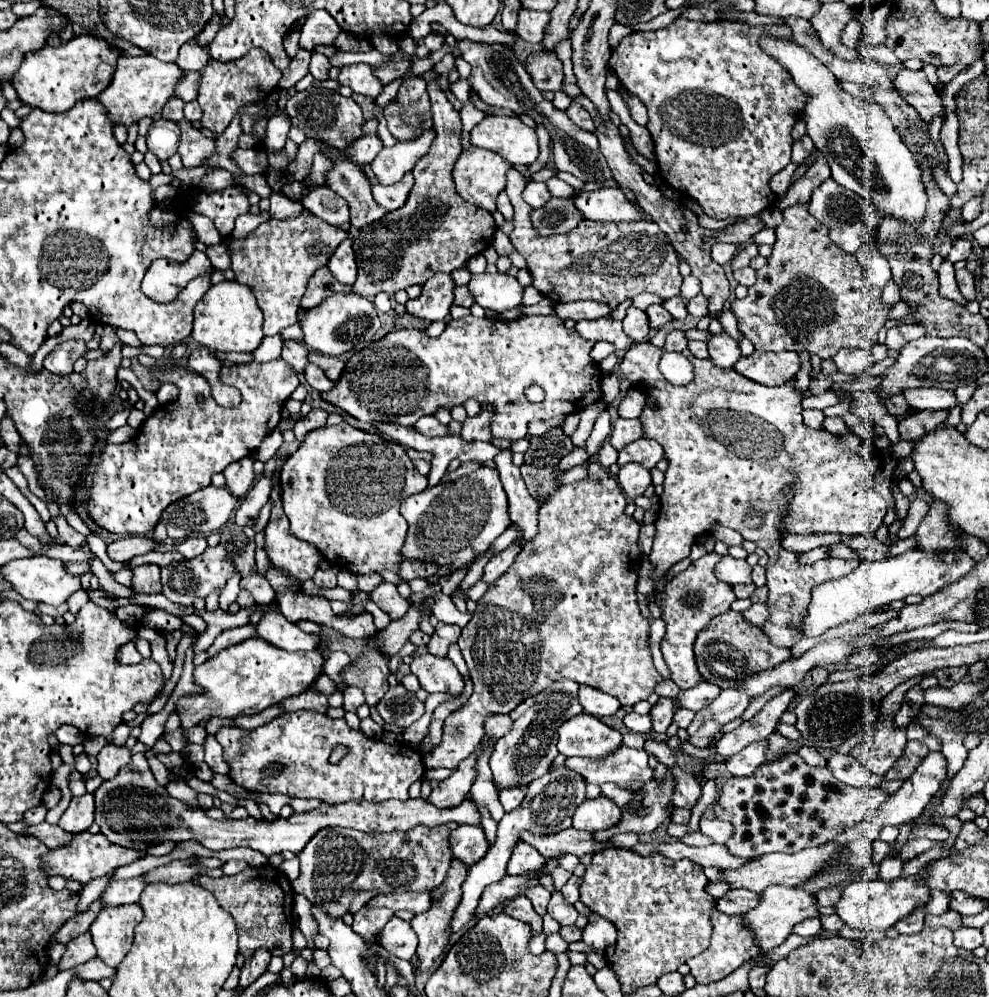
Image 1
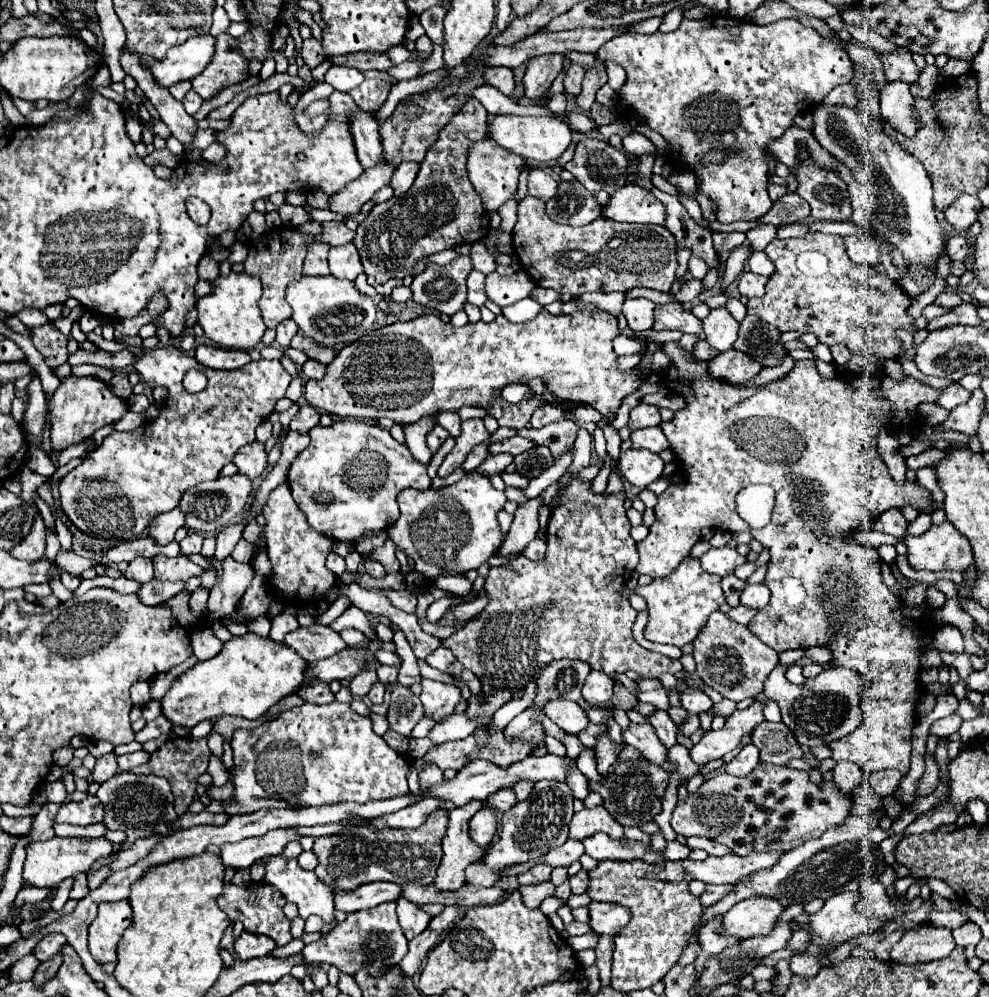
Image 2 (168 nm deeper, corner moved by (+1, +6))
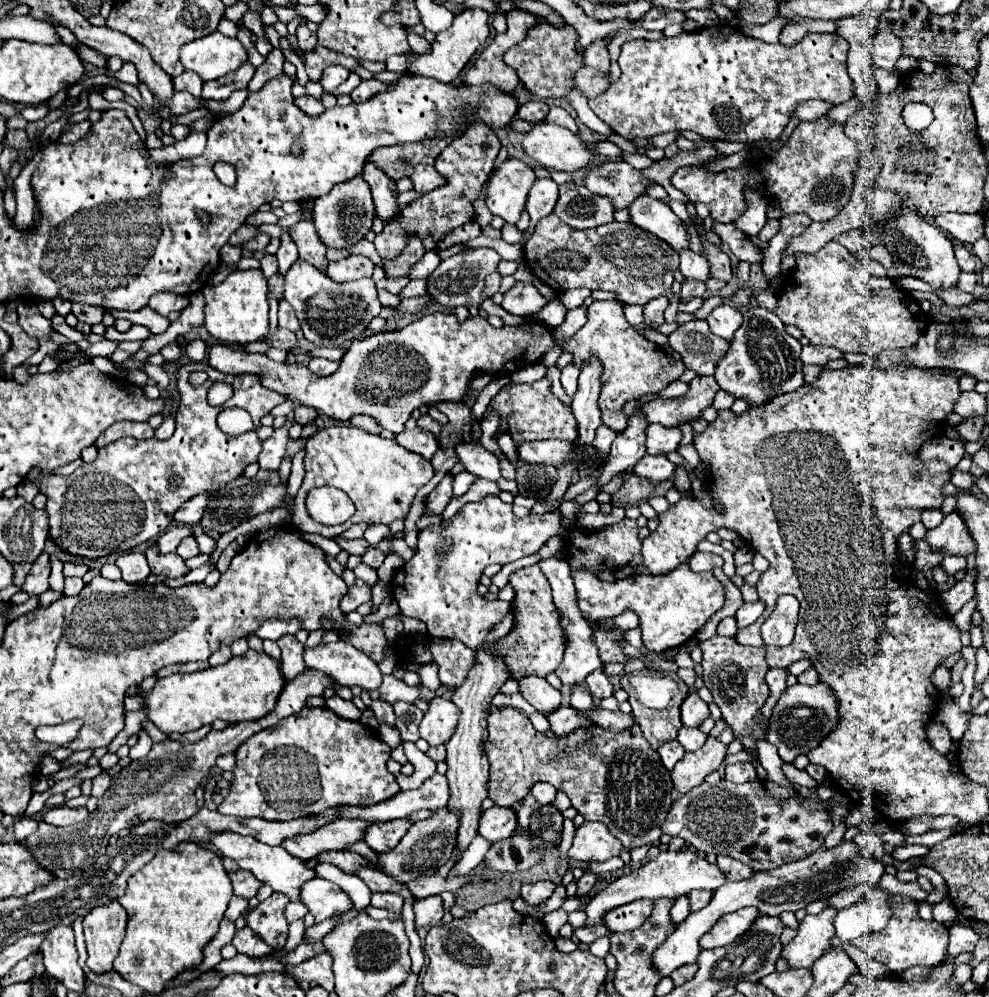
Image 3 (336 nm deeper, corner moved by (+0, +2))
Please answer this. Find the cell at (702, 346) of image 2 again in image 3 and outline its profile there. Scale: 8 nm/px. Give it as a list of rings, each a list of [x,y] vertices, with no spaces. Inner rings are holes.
[[[752,306],[744,312],[744,322],[736,330],[730,352],[716,366],[716,380],[734,398],[744,398],[748,408],[762,408],[780,394],[798,390],[804,384],[800,342],[786,334],[782,320],[766,308]]]

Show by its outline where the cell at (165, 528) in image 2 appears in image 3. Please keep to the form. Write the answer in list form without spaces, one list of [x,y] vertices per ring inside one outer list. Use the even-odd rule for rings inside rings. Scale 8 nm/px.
[[[202,492],[202,494],[190,498],[190,500],[188,500],[186,504],[182,504],[182,508],[174,514],[174,520],[176,520],[178,524],[190,524],[190,526],[198,524],[200,518],[202,518],[202,514],[204,514],[204,510],[206,510],[206,502],[208,502],[210,496],[212,496],[212,492]]]

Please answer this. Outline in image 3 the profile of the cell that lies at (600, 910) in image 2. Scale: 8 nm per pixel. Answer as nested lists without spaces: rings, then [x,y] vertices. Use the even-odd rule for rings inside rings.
[[[636,900],[634,904],[626,904],[610,912],[610,916],[606,916],[606,926],[612,932],[630,932],[646,922],[646,918],[652,914],[652,908],[654,900]]]

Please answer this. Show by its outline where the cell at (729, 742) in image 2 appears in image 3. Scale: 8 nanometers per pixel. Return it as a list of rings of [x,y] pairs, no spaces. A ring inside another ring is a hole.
[[[710,736],[698,752],[684,754],[684,758],[674,766],[674,770],[670,772],[674,788],[680,794],[686,794],[694,786],[700,786],[710,772],[720,768],[724,758],[726,758],[726,746]]]

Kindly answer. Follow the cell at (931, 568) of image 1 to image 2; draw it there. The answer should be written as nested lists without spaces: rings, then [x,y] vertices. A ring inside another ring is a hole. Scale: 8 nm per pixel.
[[[945,520],[925,534],[909,538],[907,560],[913,570],[965,572],[973,564],[973,550],[969,540]]]

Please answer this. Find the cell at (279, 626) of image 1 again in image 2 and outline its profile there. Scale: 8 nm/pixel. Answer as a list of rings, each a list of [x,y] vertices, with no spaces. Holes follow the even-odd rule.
[[[315,624],[309,628],[299,626],[295,632],[289,632],[285,636],[285,644],[293,648],[299,656],[303,656],[309,664],[329,658],[339,650],[347,648],[347,644],[339,638],[335,630],[321,624]]]

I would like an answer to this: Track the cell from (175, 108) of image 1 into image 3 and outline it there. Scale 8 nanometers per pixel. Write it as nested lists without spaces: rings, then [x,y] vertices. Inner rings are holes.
[[[182,72],[174,78],[174,90],[188,90],[192,96],[200,96],[202,90],[202,78],[196,72]]]

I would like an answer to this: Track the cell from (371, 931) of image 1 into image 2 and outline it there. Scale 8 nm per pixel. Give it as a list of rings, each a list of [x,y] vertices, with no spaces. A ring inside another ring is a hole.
[[[389,902],[389,904],[375,906],[371,910],[347,914],[347,918],[341,924],[337,924],[337,928],[333,928],[327,936],[305,946],[301,950],[301,956],[303,956],[305,964],[327,962],[327,964],[337,966],[341,972],[347,972],[353,976],[353,972],[357,972],[357,968],[361,968],[361,964],[371,964],[369,972],[381,974],[387,968],[399,964],[401,958],[405,956],[405,952],[407,952],[407,940],[397,922],[395,902]]]

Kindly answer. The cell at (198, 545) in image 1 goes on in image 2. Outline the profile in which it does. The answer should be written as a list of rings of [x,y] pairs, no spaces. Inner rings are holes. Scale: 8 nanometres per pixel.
[[[191,532],[179,542],[183,554],[199,554],[201,552],[201,544],[203,544],[203,536],[191,534]]]

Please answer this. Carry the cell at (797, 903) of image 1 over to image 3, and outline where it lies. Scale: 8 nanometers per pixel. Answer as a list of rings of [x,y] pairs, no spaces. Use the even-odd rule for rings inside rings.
[[[740,908],[736,912],[724,914],[702,938],[700,938],[700,948],[718,948],[732,944],[750,924],[760,916],[756,908]]]

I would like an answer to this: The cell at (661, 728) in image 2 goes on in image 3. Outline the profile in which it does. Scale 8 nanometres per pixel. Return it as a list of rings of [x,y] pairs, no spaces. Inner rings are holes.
[[[674,740],[670,744],[662,744],[662,748],[658,748],[658,754],[660,754],[662,764],[666,766],[666,770],[672,770],[674,764],[684,756],[684,748]]]

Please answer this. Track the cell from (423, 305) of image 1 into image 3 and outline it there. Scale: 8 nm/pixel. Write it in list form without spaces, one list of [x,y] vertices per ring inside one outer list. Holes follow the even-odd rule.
[[[466,248],[460,254],[450,256],[444,262],[440,262],[440,266],[428,276],[426,292],[430,292],[434,296],[434,300],[446,308],[478,306],[478,304],[482,304],[482,300],[488,298],[484,292],[484,278],[488,274],[496,272],[500,260],[502,260],[500,254],[492,248]]]

